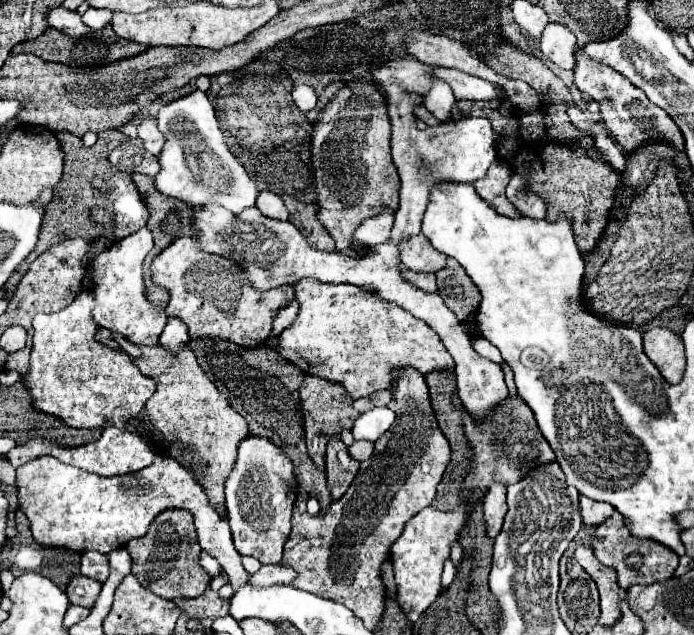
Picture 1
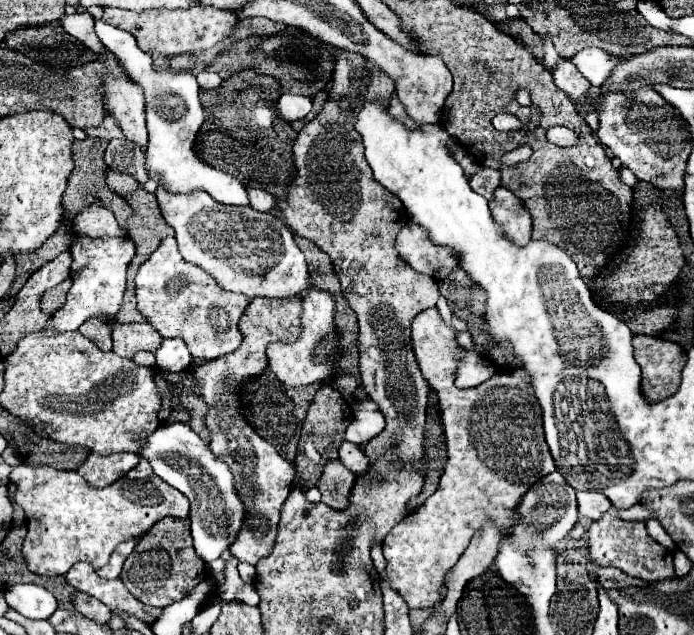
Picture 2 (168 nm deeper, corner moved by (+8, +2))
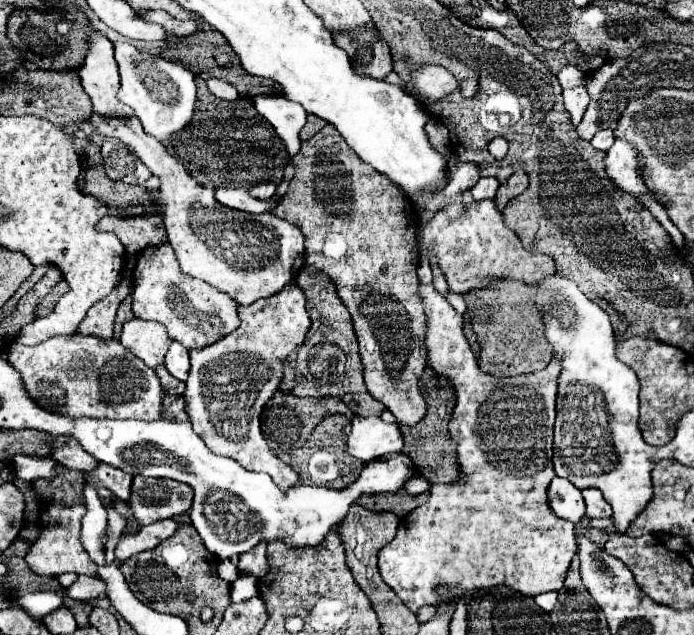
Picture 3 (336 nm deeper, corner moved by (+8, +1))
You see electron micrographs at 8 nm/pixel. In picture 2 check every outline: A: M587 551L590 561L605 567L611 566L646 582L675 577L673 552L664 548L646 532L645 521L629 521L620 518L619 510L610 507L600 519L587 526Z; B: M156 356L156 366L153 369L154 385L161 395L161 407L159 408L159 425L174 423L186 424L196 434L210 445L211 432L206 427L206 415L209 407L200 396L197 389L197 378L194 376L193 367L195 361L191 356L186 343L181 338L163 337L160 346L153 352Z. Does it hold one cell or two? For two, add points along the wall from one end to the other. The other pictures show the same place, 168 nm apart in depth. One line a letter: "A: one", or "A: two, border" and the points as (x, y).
A: one
B: two, border (193, 365), (191, 364), (185, 369), (178, 371), (155, 367)

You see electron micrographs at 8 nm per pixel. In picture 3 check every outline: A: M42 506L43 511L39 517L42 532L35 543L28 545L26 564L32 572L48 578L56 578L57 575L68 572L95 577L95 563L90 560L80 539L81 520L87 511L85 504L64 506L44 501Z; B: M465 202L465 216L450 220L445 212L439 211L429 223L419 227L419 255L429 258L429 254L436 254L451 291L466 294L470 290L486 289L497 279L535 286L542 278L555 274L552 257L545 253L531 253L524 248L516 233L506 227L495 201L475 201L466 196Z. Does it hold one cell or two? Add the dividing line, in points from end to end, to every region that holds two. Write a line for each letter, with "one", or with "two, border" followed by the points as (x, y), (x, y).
A: one
B: one

